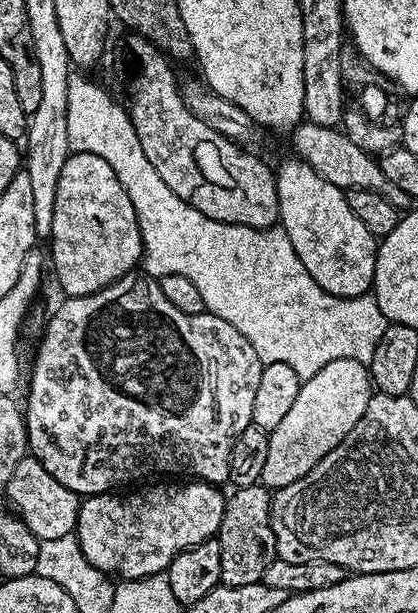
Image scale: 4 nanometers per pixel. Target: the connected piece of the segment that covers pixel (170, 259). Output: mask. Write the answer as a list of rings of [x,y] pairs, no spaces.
[[[74,75],[68,83],[70,147],[100,155],[116,171],[116,179],[120,179],[136,211],[146,276],[186,276],[200,290],[206,312],[232,323],[252,343],[263,365],[288,363],[303,379],[316,375],[328,363],[336,363],[336,359],[356,359],[369,366],[388,324],[374,296],[361,293],[359,297],[337,297],[321,289],[300,263],[281,227],[253,229],[224,223],[208,219],[208,215],[184,203],[148,163],[129,112],[86,77]]]

